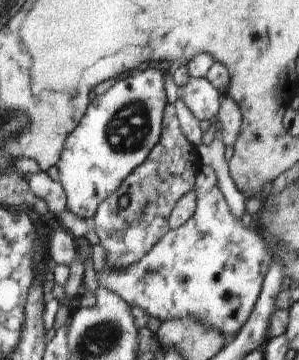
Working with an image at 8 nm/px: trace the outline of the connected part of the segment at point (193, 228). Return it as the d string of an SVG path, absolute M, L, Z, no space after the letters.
M201 165L198 167L199 171L196 174L192 190L196 194L196 211L194 215L182 226L176 229L171 229L165 233L156 243L153 248L135 264L129 265L124 269L103 269L97 273L98 282L105 288L111 289L114 293L119 294L125 302L139 306L141 310L145 310L151 317L158 318L161 322L170 321L171 319L184 319L185 317L195 318L201 320L203 324L207 323L210 327L216 328L222 335L230 336L233 339L233 334L239 334L241 328L249 320L253 310L255 310L256 303L259 300L260 292L263 288L264 280L268 274L271 264L272 256L267 250L267 244L263 238L263 234L259 232L259 228L252 224L248 228L242 225L241 219L235 218L221 194L217 186L217 177L214 170L209 165Z

